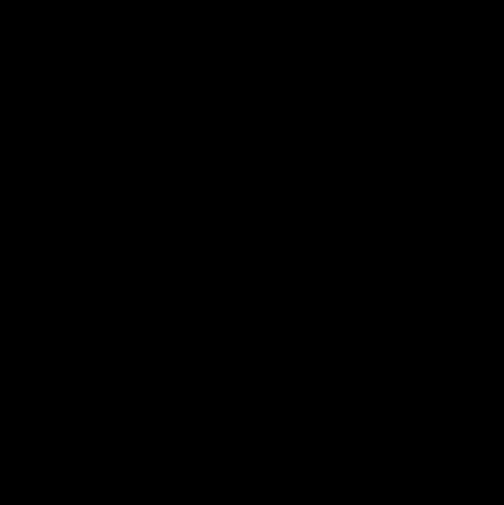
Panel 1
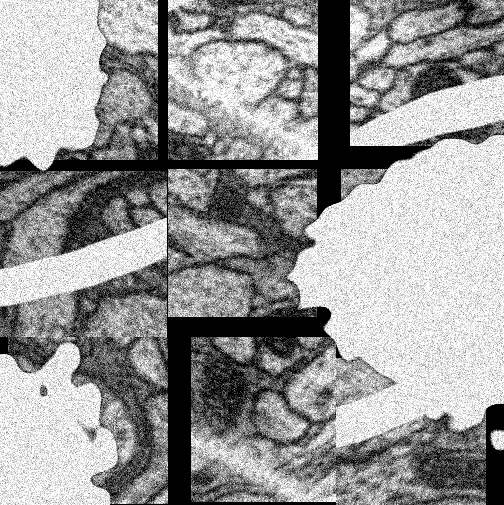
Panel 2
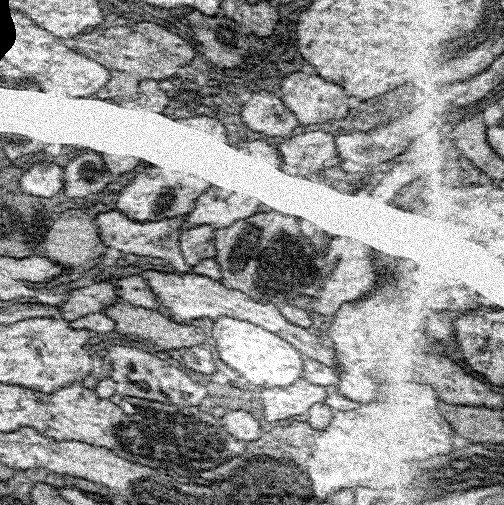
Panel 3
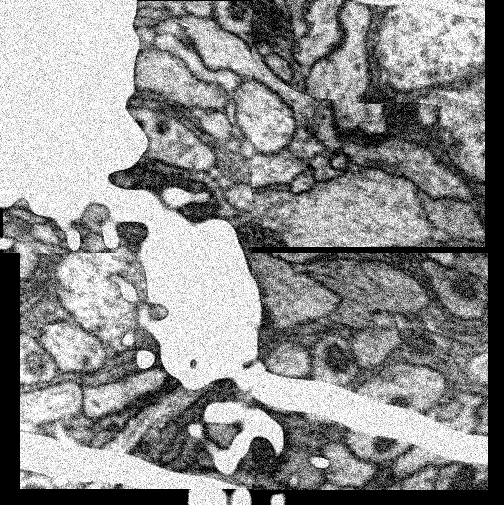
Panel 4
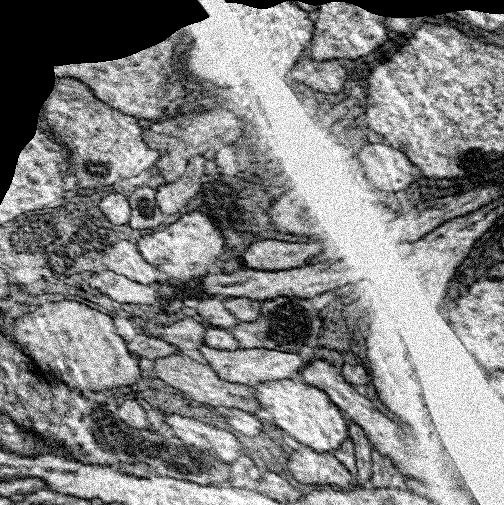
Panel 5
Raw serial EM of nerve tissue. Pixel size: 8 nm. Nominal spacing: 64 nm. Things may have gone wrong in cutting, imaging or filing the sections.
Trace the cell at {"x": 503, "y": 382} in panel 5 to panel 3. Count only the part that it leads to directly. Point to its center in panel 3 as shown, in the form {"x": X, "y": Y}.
{"x": 440, "y": 327}

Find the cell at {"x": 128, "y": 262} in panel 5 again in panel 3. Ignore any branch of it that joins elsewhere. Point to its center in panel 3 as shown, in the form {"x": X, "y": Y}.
{"x": 159, "y": 239}

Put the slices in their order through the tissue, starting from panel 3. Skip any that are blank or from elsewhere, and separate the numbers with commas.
3, 4, 2, 5

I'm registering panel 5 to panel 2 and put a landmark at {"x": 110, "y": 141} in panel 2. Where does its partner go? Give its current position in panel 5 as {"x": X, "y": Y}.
{"x": 176, "y": 175}

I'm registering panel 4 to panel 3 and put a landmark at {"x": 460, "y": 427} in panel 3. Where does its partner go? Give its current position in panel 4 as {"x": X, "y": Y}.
{"x": 443, "y": 222}

